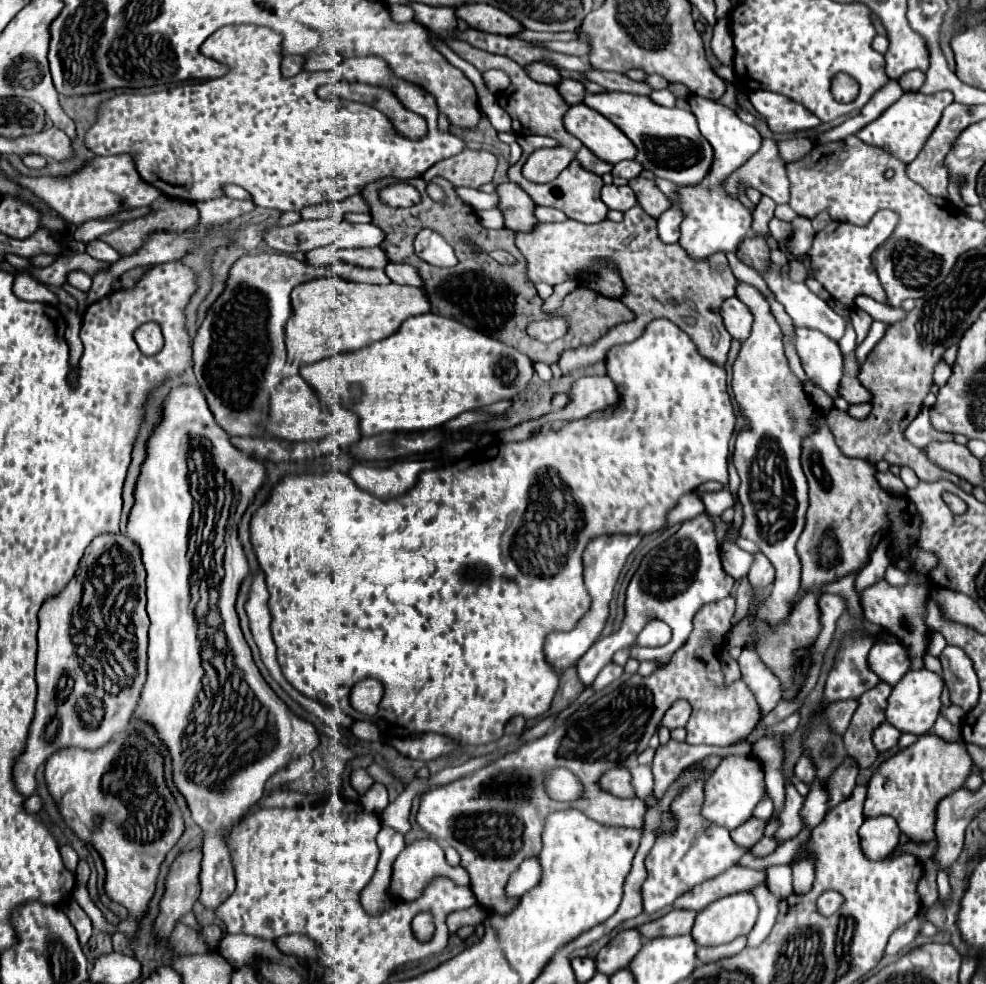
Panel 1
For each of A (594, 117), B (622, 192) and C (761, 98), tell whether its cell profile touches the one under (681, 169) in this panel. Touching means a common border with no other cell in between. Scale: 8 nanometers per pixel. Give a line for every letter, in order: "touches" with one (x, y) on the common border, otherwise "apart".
A: touches (614, 123)
B: apart
C: apart

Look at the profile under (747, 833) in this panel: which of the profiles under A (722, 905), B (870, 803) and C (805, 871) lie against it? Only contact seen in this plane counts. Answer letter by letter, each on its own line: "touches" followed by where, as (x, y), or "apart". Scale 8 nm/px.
A: apart
B: apart
C: apart

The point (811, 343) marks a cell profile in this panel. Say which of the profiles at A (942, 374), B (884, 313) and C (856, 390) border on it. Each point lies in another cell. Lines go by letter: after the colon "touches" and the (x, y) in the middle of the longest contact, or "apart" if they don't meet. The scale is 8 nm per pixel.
A: apart
B: apart
C: touches (839, 386)

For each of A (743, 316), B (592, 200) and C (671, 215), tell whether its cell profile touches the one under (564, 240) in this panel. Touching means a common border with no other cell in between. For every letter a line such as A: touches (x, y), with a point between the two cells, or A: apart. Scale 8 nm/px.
A: touches (722, 317)
B: touches (586, 223)
C: touches (659, 236)

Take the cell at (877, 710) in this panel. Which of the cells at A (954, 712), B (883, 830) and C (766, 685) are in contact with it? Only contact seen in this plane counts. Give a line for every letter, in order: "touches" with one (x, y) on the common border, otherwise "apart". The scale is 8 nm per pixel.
A: apart
B: apart
C: apart

